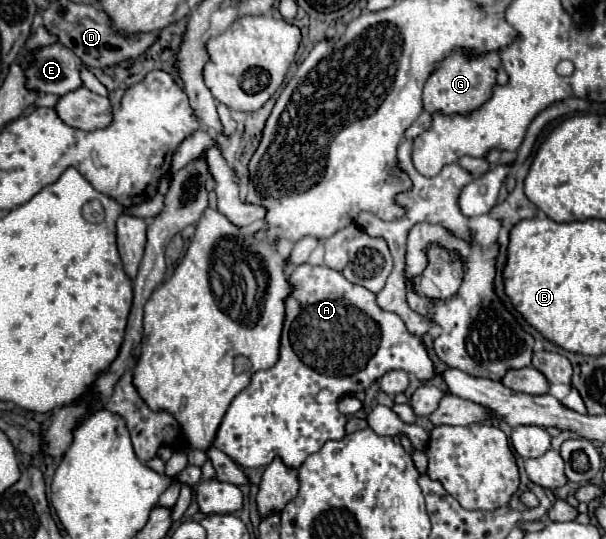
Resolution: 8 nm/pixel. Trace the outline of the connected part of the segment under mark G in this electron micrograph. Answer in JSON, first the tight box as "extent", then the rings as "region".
{"extent":[423,51,501,115],"region":[[[455,51],[437,63],[433,75],[427,79],[423,89],[423,105],[435,115],[469,115],[479,109],[493,93],[497,69],[501,65],[501,57],[497,53],[485,53],[479,57],[467,57],[463,51]]]}

